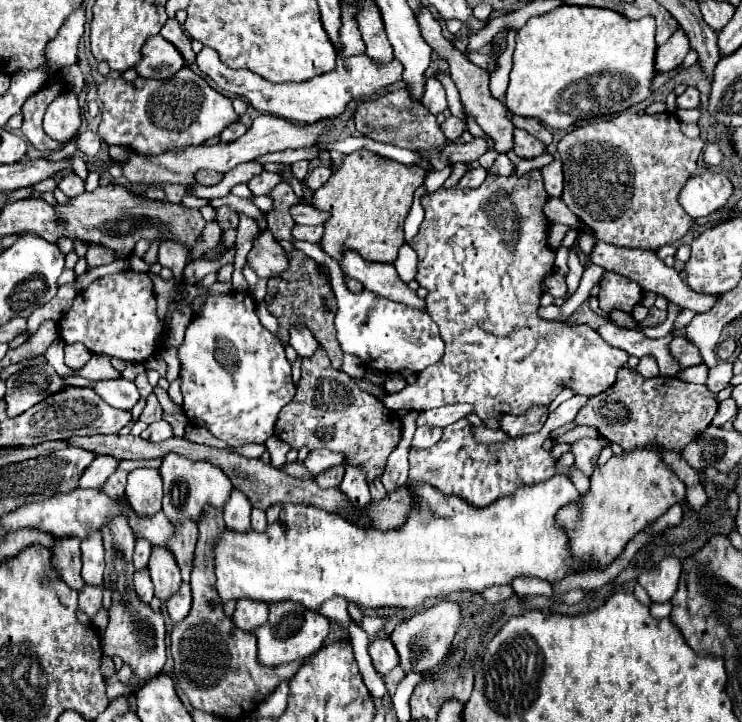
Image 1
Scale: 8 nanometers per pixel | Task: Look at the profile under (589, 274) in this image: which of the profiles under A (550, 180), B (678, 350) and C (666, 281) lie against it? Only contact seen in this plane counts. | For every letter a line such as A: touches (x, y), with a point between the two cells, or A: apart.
A: apart
B: apart
C: touches (599, 266)

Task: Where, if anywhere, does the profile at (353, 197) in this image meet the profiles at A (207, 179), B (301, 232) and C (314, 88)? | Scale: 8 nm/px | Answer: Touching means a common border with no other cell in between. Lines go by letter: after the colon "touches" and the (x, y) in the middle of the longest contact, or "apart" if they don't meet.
A: apart
B: touches (322, 233)
C: apart

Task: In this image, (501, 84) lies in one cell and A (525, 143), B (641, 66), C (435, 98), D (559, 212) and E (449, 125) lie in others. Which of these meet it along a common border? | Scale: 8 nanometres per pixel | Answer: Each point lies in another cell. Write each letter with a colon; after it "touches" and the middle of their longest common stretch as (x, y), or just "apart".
A: apart
B: touches (511, 65)
C: apart
D: apart
E: apart

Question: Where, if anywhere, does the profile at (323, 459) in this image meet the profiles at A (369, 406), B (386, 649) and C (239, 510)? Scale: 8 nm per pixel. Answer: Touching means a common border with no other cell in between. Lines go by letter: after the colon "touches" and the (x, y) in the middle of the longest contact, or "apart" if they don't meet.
A: touches (331, 451)
B: apart
C: apart

